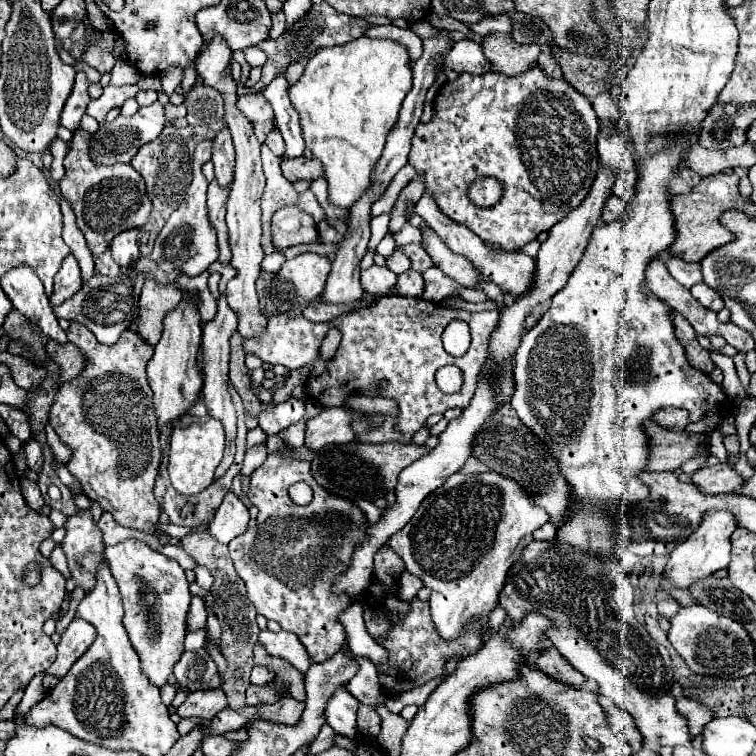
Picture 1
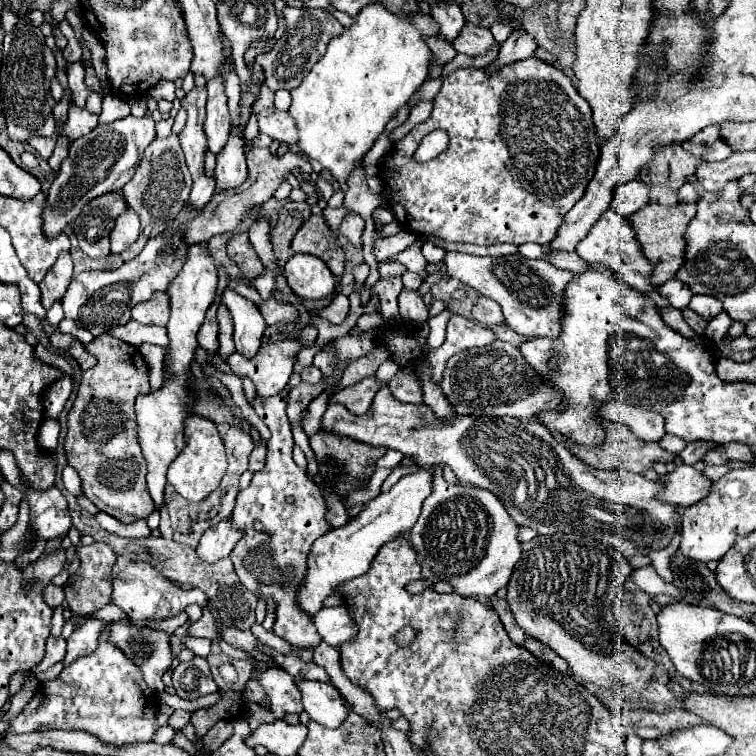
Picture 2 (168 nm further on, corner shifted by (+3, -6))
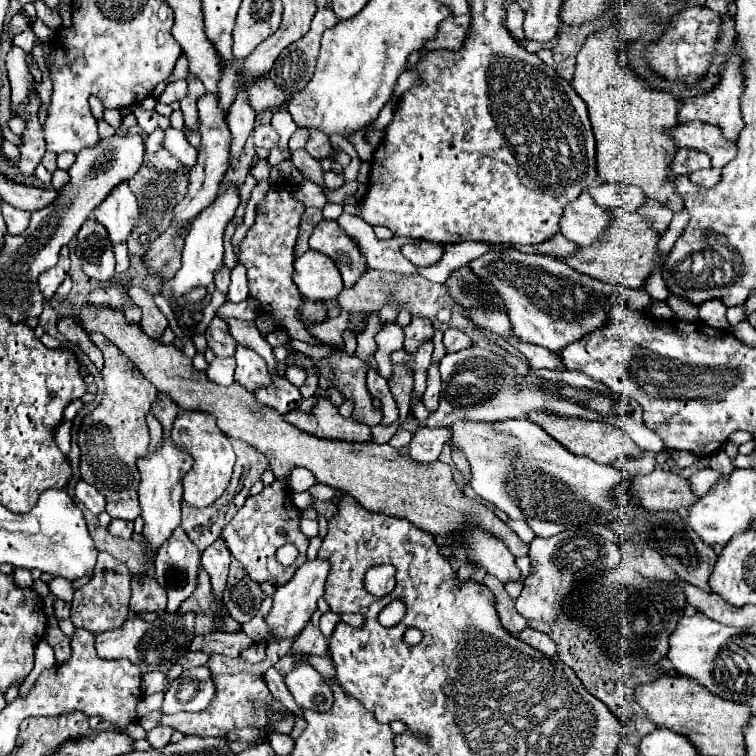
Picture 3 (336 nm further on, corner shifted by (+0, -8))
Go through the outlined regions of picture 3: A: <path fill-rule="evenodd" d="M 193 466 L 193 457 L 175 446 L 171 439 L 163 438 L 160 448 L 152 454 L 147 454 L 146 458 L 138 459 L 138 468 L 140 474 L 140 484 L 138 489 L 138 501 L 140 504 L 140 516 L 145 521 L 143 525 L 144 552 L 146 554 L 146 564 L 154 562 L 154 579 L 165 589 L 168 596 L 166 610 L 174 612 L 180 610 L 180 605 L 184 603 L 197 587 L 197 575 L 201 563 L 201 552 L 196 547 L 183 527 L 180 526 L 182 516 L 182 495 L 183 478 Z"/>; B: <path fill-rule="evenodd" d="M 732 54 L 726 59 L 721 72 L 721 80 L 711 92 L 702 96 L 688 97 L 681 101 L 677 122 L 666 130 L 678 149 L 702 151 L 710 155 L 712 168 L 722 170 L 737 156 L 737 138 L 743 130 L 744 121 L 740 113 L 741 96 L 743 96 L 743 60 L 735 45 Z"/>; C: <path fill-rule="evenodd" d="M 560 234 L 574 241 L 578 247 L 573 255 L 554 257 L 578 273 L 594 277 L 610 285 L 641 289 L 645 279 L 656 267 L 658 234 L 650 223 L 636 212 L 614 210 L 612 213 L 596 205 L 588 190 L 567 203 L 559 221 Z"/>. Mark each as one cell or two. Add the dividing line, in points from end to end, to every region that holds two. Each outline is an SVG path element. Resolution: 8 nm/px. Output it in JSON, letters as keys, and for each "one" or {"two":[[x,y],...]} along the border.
{"A":{"two":[[179,526],[172,531],[169,538],[157,550],[154,561]]},"B":{"two":[[677,122],[697,119],[714,124],[723,138],[735,143]]},"C":{"two":[[612,212],[610,222],[595,240],[586,246],[578,246]]}}

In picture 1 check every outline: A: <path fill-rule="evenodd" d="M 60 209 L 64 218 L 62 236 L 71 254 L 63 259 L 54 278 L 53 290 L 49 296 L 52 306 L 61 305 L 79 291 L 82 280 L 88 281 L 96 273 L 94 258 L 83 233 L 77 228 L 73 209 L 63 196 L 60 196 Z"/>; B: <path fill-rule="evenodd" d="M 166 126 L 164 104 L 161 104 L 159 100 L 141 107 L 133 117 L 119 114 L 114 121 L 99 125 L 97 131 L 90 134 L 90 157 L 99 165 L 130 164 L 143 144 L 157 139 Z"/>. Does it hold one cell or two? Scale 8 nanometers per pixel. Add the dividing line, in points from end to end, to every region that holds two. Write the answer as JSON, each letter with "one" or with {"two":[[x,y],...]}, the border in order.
{"A":{"two":[[71,253],[79,267],[82,279]]},"B":"one"}

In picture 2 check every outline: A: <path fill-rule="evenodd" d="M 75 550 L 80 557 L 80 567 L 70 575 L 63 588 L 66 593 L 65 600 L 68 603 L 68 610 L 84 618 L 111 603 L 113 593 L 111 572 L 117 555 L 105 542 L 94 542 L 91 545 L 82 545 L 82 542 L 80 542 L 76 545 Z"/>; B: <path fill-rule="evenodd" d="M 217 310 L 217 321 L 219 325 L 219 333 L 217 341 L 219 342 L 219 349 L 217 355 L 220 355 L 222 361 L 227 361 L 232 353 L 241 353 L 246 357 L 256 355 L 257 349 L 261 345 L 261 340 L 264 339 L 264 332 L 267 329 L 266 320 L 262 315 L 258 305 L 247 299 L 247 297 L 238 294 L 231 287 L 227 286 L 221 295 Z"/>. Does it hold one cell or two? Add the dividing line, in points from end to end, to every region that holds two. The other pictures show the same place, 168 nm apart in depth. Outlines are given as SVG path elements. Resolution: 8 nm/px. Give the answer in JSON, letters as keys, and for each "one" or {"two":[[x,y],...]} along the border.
{"A":"one","B":{"two":[[221,301],[231,318],[232,339],[236,351]]}}

